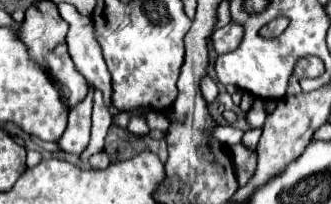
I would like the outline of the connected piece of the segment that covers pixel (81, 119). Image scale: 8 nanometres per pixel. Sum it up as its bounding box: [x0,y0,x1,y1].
[58,87,93,155]

